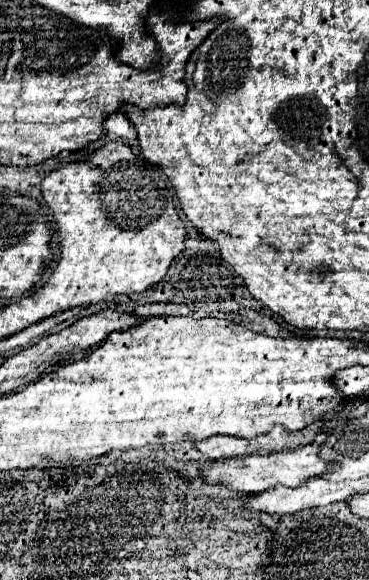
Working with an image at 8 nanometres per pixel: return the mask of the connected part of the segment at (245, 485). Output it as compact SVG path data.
M307 444L299 446L289 452L271 452L271 454L251 454L245 458L227 458L219 460L213 464L205 464L201 468L201 474L205 476L207 482L217 482L225 484L231 490L239 492L249 492L249 494L259 494L261 490L269 490L269 486L299 486L301 482L307 482L309 478L317 478L325 472L337 470L337 462L325 462L321 458L321 446L317 444Z

